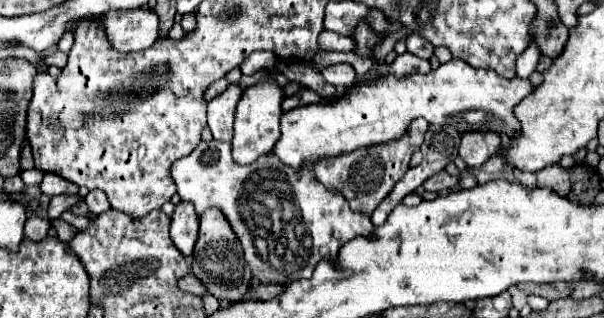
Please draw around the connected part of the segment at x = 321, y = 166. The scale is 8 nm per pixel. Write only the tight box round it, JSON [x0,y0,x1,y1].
[314,118,428,214]

